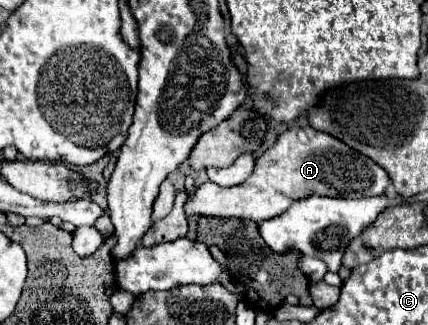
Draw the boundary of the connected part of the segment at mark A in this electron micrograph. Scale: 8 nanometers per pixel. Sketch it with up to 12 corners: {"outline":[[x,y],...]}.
{"outline":[[293,126],[243,184],[205,182],[187,218],[263,222],[307,196],[371,198],[387,172]]}

